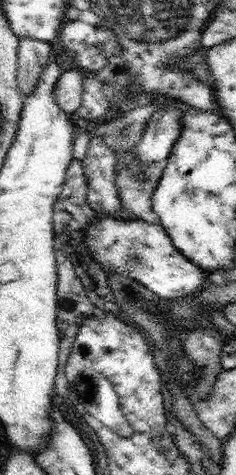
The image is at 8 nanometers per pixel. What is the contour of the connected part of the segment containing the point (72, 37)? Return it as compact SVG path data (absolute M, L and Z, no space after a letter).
M68 20L62 22L61 30L57 36L57 44L59 51L66 51L76 62L78 67L85 68L88 71L98 71L106 64L108 58L104 53L104 44L96 37L96 27L83 21Z

